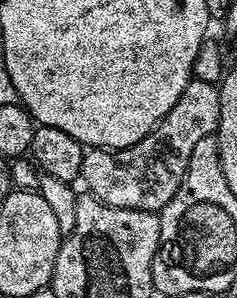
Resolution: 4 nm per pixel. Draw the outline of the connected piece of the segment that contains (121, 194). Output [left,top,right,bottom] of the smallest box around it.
[81,77,220,213]

